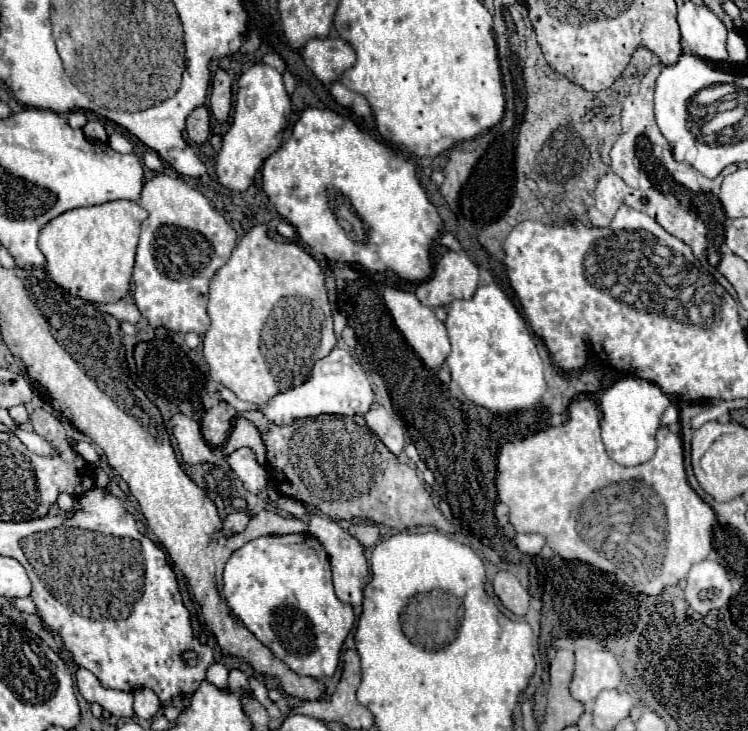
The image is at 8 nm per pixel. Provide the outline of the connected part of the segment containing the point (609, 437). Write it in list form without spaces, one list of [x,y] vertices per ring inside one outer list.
[[[622,378],[610,386],[598,398],[598,406],[602,410],[600,432],[608,456],[620,466],[638,466],[648,462],[656,452],[656,432],[668,404],[670,400],[658,384],[642,378]]]

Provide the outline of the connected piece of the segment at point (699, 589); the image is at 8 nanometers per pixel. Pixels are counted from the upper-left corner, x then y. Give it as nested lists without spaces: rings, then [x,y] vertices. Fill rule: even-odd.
[[[704,560],[690,570],[684,592],[692,610],[708,614],[712,608],[722,608],[730,602],[732,580],[722,562]]]

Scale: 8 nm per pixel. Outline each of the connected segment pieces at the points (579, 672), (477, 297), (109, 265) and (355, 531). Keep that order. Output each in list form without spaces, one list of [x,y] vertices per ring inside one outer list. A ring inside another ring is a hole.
[[[576,650],[576,670],[570,684],[570,694],[588,704],[602,690],[618,688],[622,682],[622,668],[610,650]]]
[[[496,284],[478,286],[470,300],[454,300],[446,318],[452,352],[448,368],[464,396],[494,414],[528,410],[546,392],[544,364],[526,322]]]
[[[130,200],[74,208],[56,216],[38,236],[38,248],[46,256],[48,274],[58,286],[74,296],[98,304],[118,302],[130,290],[140,224],[146,218],[148,212]]]
[[[352,524],[348,532],[350,532],[364,548],[370,548],[370,546],[374,546],[374,544],[380,540],[378,526],[376,526],[376,524]]]

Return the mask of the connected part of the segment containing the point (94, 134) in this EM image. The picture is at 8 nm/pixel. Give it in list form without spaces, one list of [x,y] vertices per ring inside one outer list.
[[[88,120],[84,126],[82,126],[84,134],[88,140],[94,140],[94,142],[106,142],[106,130],[104,126],[98,122],[98,120]]]

